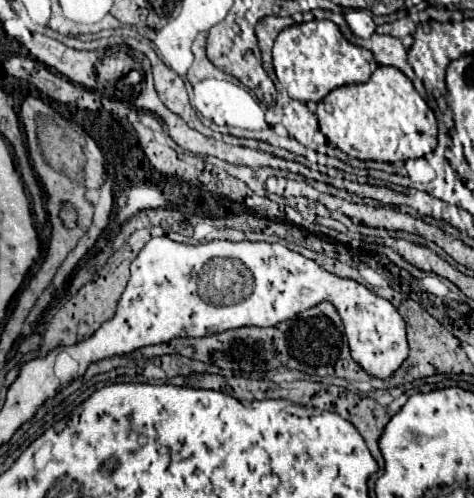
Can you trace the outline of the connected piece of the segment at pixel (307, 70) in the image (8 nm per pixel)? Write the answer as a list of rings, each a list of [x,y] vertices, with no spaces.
[[[313,19],[309,23],[293,25],[277,35],[273,45],[273,68],[279,83],[297,101],[321,101],[327,93],[343,85],[367,83],[371,77],[373,53],[369,49],[351,45],[333,21]]]

